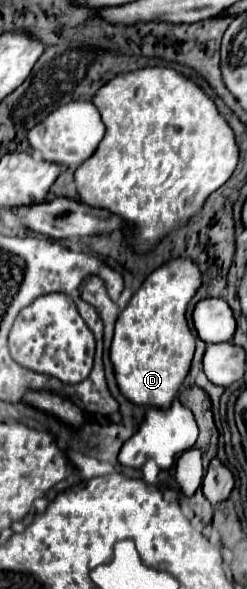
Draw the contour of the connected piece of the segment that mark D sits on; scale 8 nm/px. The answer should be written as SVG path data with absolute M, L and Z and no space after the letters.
M176 257L154 269L132 295L126 309L120 311L110 359L120 391L132 403L168 407L178 393L194 355L194 335L186 321L186 309L200 285L202 273L198 263L188 257Z

